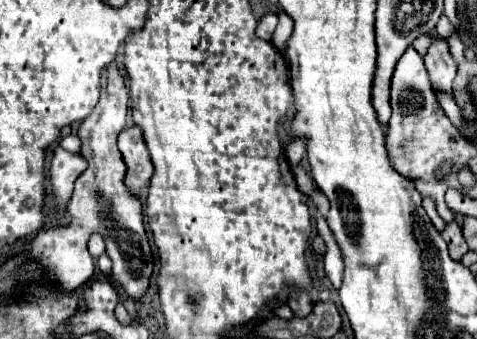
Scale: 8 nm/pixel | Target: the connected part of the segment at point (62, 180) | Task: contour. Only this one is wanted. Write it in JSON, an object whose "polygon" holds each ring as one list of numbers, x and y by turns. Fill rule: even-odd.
{"polygon":[[56,148,50,164,50,184,52,184,52,198,58,214,66,212,68,200,74,190,74,180,80,176,84,168,86,168,86,160,80,158,80,154,72,154,62,148]]}

